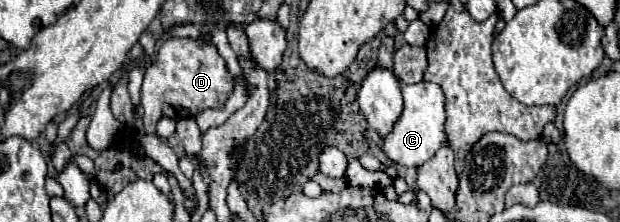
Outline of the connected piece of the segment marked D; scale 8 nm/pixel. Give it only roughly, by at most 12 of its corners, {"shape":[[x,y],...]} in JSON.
{"shape":[[168,37],[144,71],[144,131],[222,109],[234,77],[216,45]]}

